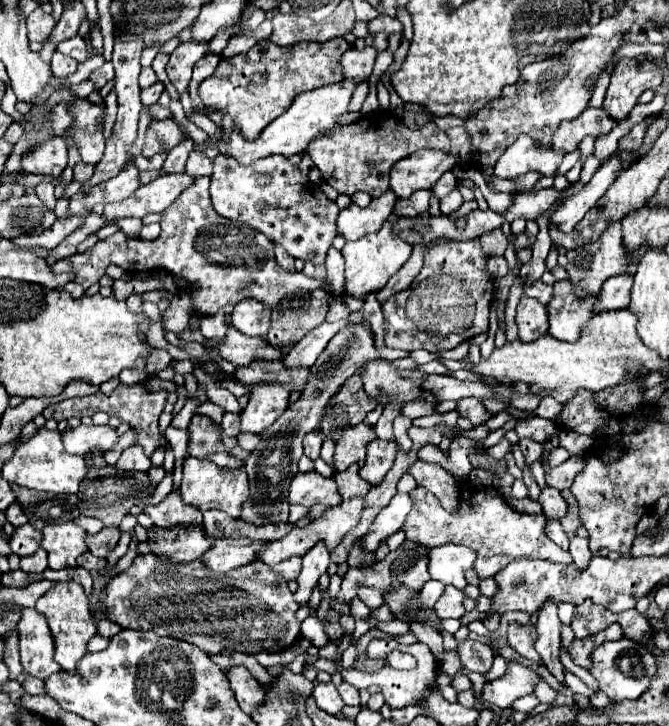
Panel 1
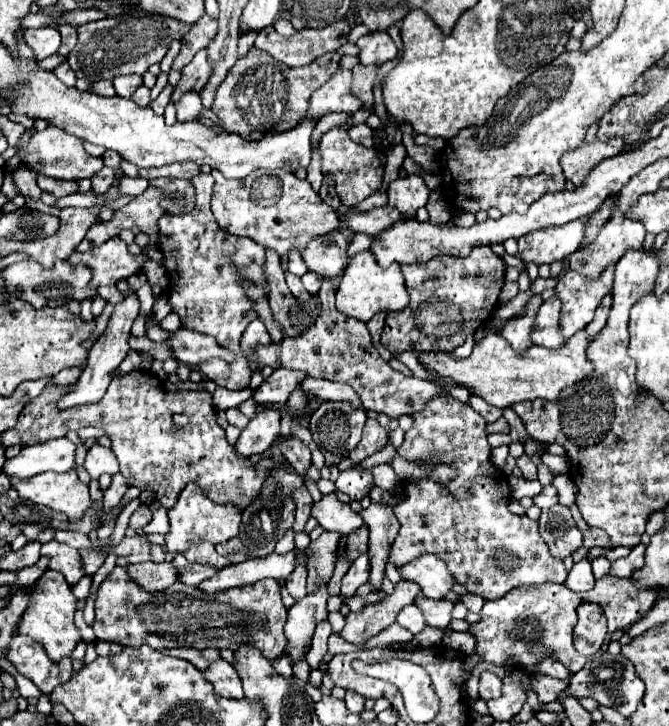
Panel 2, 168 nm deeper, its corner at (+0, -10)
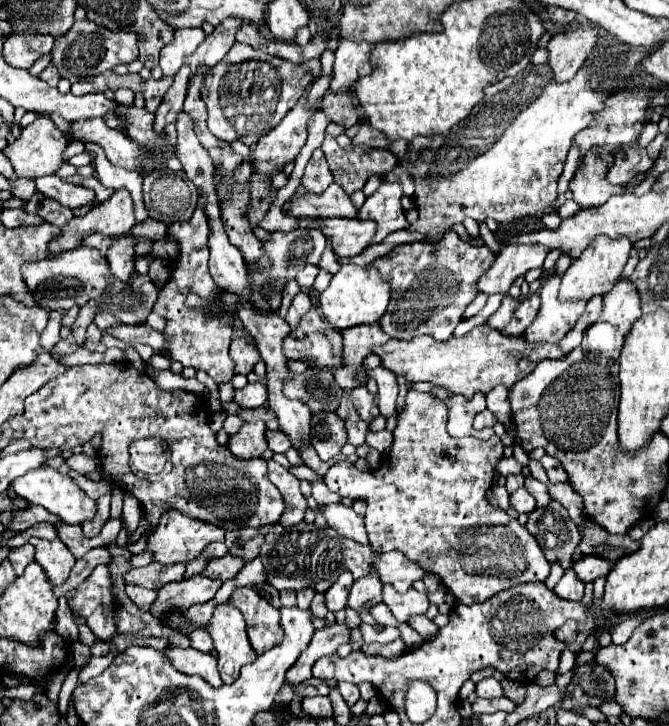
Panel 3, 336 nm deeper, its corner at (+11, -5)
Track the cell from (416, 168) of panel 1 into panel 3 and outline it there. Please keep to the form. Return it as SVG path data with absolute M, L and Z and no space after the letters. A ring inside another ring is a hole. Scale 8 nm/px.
M382 183L378 191L366 199L366 203L360 207L358 219L370 219L376 221L376 237L372 237L374 243L382 243L382 239L388 233L406 229L410 223L404 217L404 209L400 205L402 199L402 187L398 183Z

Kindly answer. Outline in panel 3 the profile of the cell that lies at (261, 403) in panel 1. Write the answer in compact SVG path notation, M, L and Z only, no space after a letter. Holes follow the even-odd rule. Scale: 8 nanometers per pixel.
M262 421L244 423L244 427L236 435L230 437L228 449L238 459L256 459L268 449L264 441L264 433L266 433L266 425Z

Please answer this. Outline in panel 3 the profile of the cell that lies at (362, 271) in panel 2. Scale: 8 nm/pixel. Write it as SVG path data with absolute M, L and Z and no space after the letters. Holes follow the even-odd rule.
M342 265L340 271L332 277L326 291L320 293L318 307L322 309L322 315L334 329L348 329L364 323L378 321L390 301L390 285L380 279L378 271L372 267L358 267L358 265Z

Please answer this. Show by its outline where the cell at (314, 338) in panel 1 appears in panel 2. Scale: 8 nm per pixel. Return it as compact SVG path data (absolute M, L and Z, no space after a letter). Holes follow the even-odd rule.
M277 368L253 394L255 402L267 404L267 402L281 402L285 404L287 398L291 396L291 390L301 384L301 380L307 374L301 370L287 370L287 368Z

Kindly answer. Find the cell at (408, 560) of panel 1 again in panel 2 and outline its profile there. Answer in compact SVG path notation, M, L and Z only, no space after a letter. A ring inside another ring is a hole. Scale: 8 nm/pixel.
M403 578L401 582L395 584L393 594L389 594L383 600L377 600L373 604L367 604L359 612L349 612L347 614L347 624L339 634L347 642L353 642L353 644L365 642L367 638L379 634L383 628L391 626L397 618L397 612L403 606L413 604L417 594L421 594L419 586L415 586L415 582L407 582Z

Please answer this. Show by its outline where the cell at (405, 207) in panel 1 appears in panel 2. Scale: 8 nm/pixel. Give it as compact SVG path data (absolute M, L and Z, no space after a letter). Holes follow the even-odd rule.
M381 206L381 208L373 208L371 212L365 214L351 214L349 218L345 216L345 222L357 232L365 232L365 234L381 234L383 230L391 228L391 224L395 224L397 220L407 218L403 214L399 214L399 210L391 208L391 206Z

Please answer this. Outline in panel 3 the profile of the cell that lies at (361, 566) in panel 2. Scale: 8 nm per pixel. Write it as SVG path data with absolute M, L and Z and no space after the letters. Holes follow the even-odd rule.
M344 571L338 577L338 581L326 593L326 607L328 607L328 611L336 613L336 611L340 611L340 609L346 607L346 599L348 599L348 593L350 593L352 583L354 581L352 581L352 575L348 571Z

